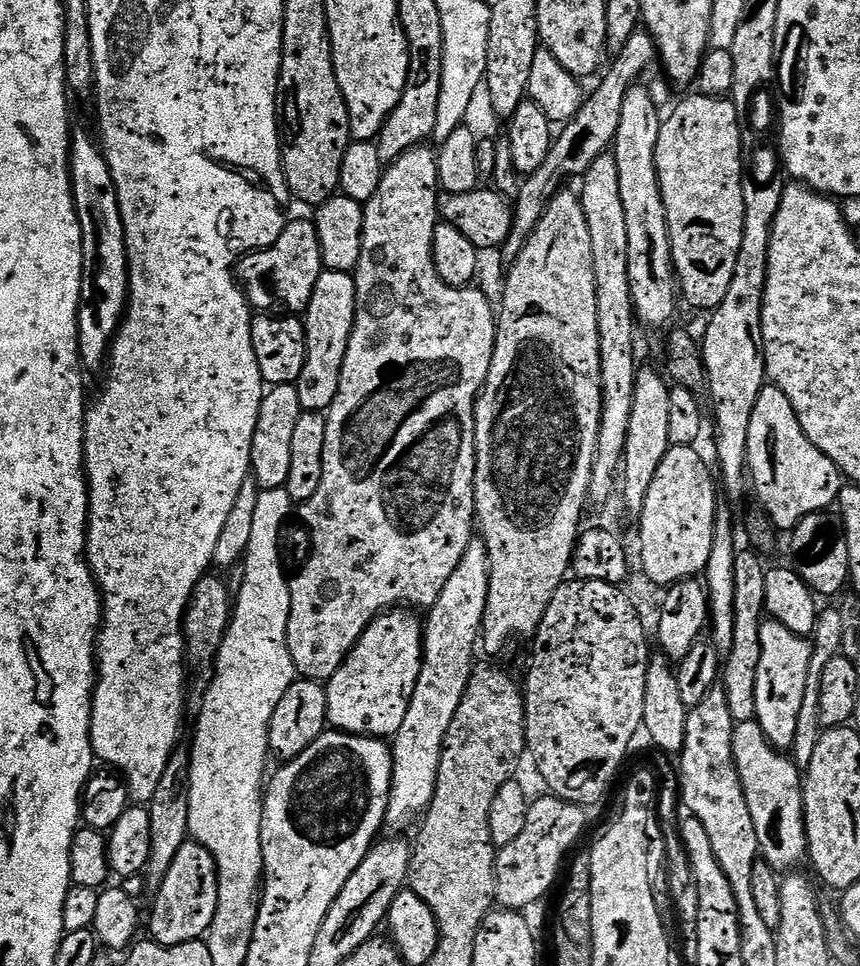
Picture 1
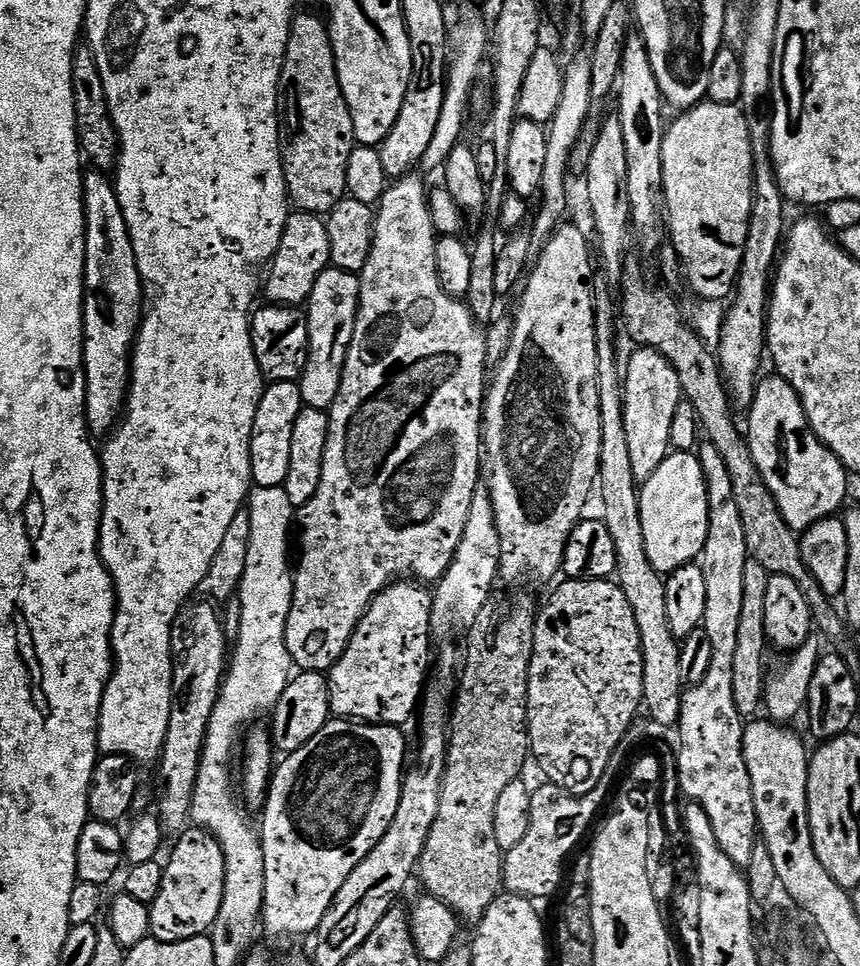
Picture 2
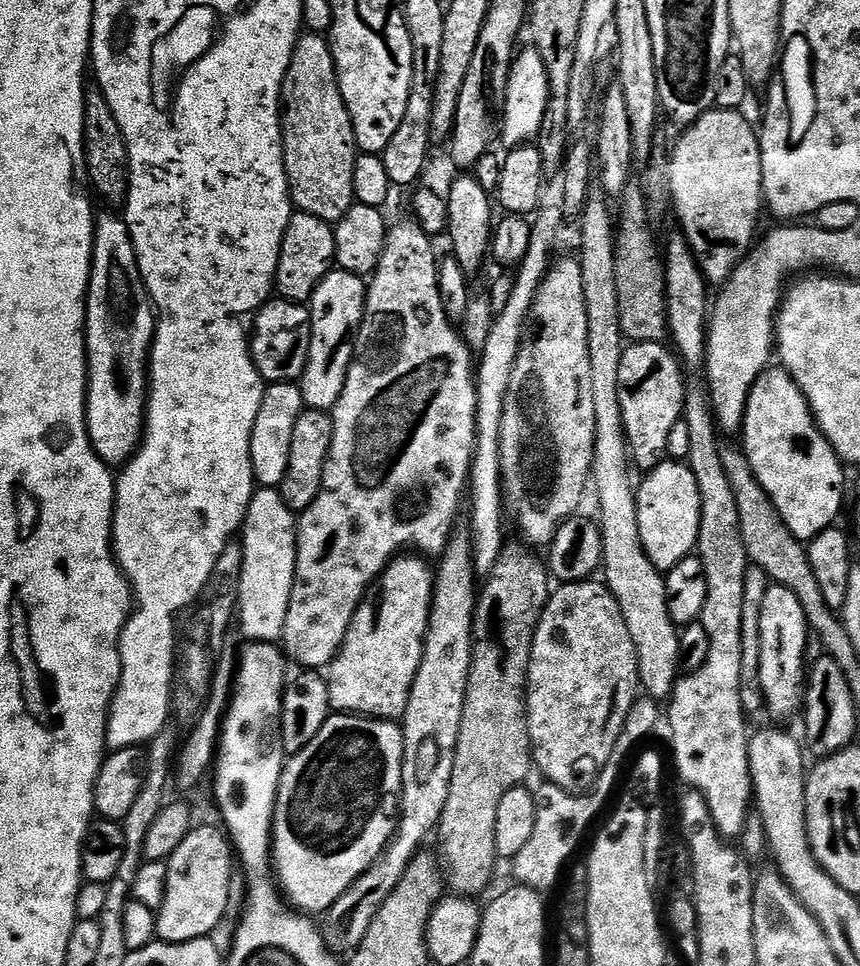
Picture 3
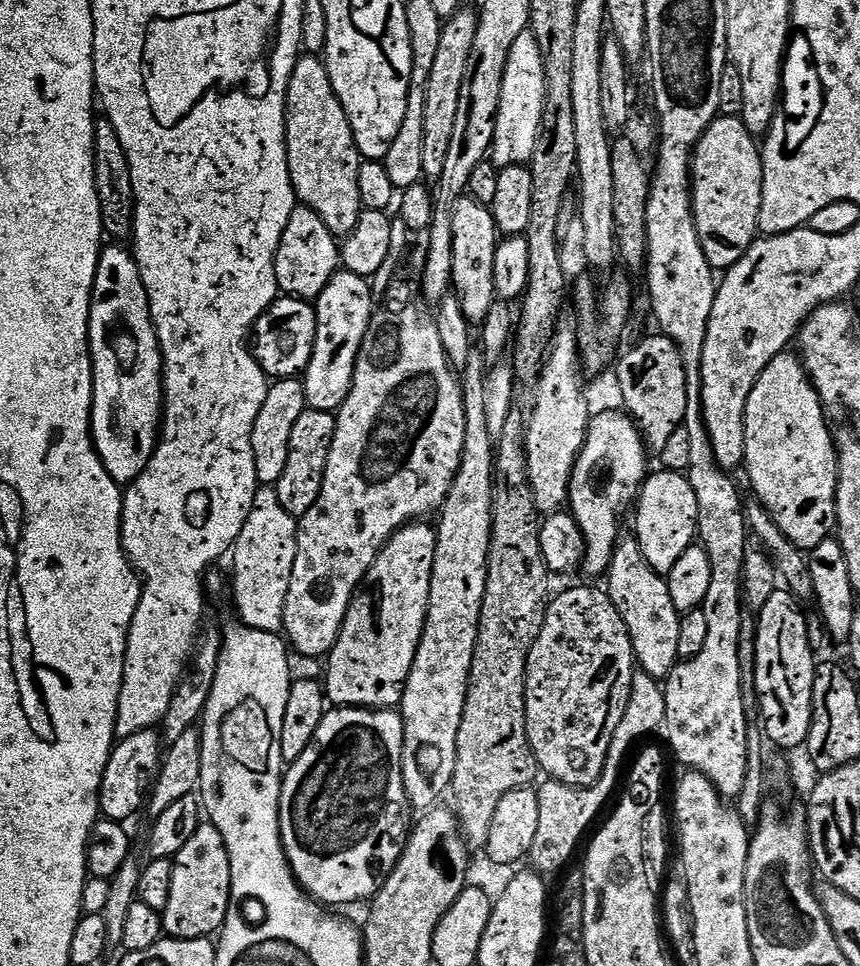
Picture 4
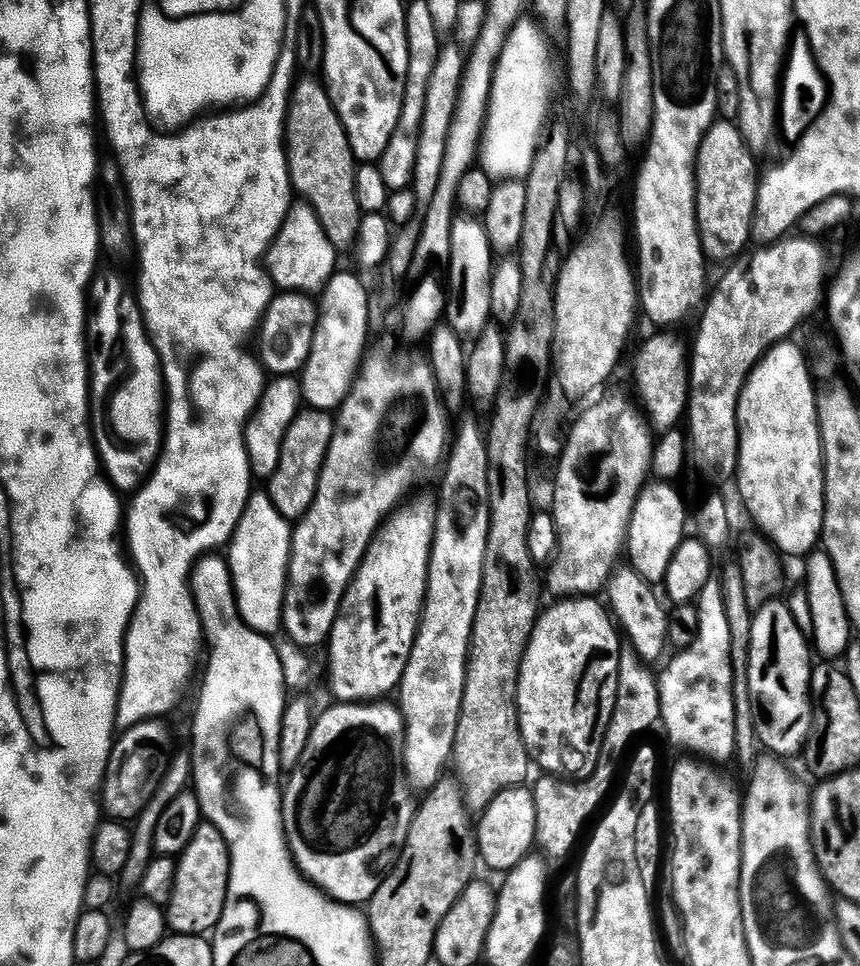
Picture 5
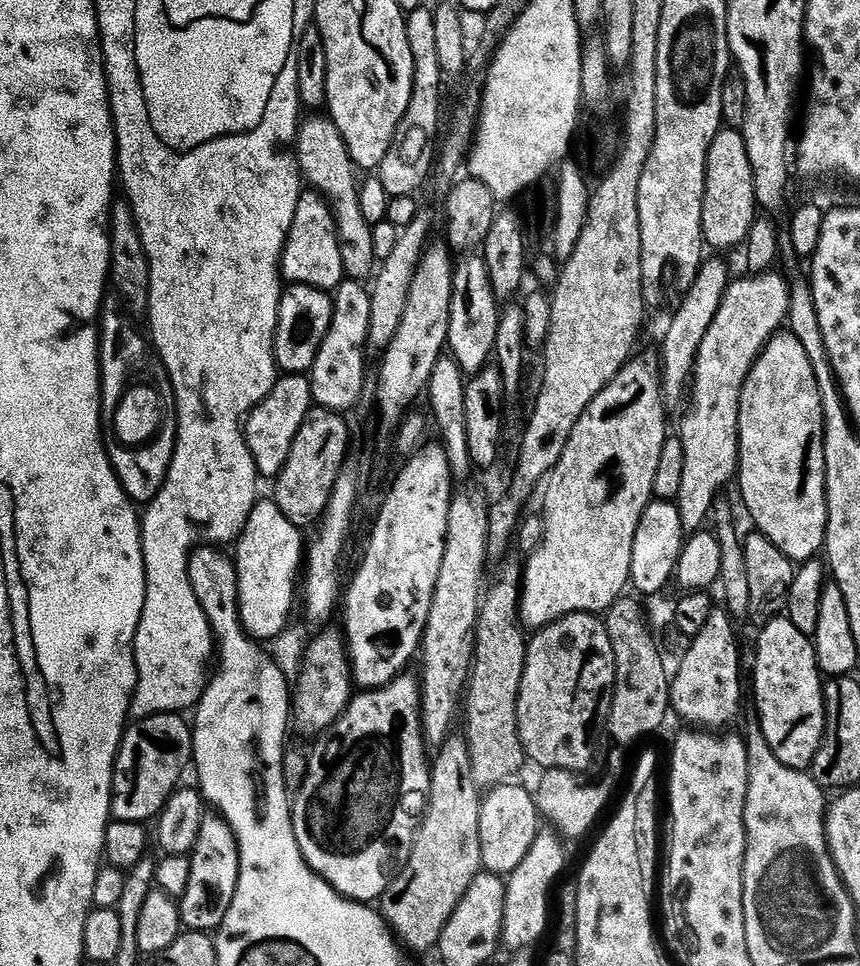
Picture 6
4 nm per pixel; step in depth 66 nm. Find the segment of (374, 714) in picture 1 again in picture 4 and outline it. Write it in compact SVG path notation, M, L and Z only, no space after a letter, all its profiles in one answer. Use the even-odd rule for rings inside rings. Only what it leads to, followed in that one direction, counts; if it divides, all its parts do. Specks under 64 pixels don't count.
M428 522L405 524L380 549L368 575L364 578L362 587L353 596L346 610L346 618L340 627L336 645L326 657L326 696L333 705L369 710L392 710L399 705L400 699L404 696L410 666L414 666L414 654L418 650L418 642L422 638L426 622L435 553L436 529L431 523L428 525Z

